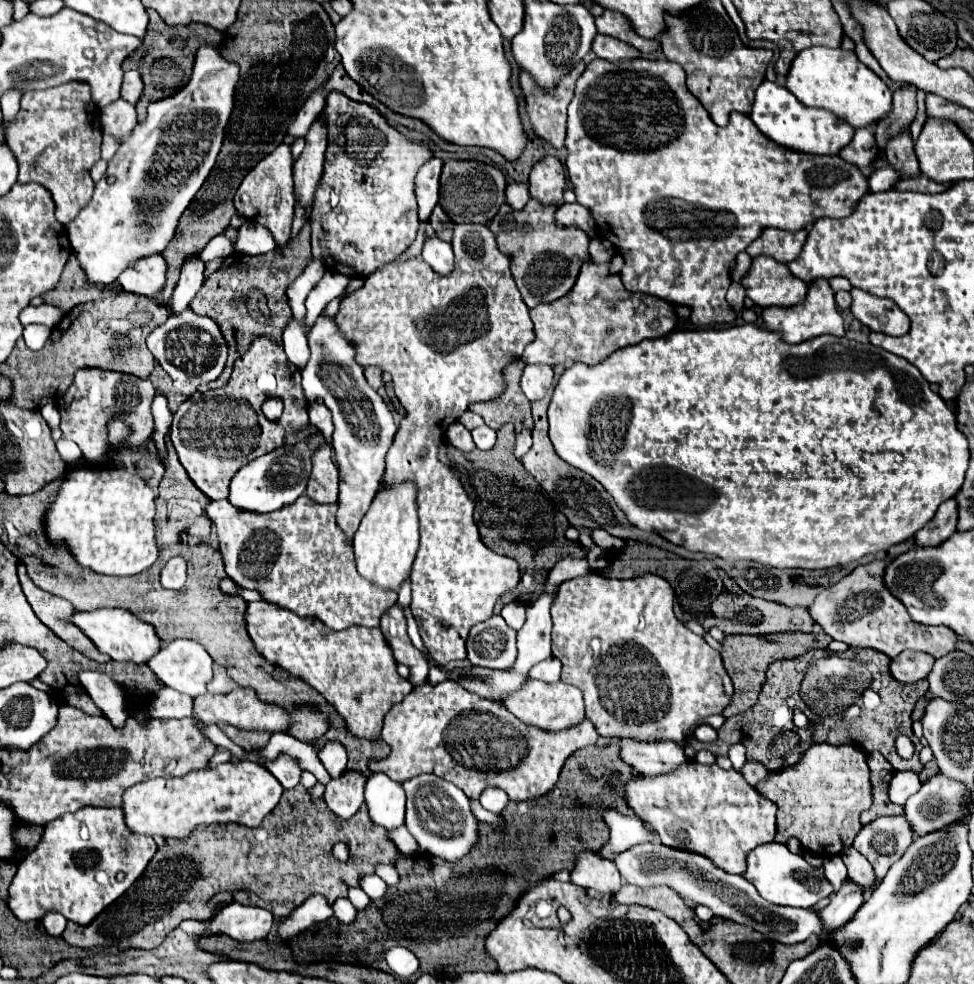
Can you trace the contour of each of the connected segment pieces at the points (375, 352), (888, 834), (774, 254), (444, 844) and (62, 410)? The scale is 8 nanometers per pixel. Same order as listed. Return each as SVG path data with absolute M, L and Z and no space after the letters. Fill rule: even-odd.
M457 224L451 244L455 250L453 274L437 276L423 258L383 266L373 272L359 290L347 294L335 314L339 332L355 344L355 362L361 366L379 366L389 372L393 376L395 394L407 410L407 418L401 422L395 442L387 452L383 484L387 488L401 482L413 482L417 486L421 546L417 552L419 566L413 566L411 572L411 612L429 656L441 666L467 658L465 642L469 630L493 614L493 606L501 594L517 588L521 568L513 558L499 556L481 542L473 520L475 506L455 474L439 462L437 450L447 426L457 422L469 404L493 400L503 392L501 370L513 360L519 360L525 346L535 340L529 308L509 272L507 256L497 248L493 232L489 232L485 224Z
M905 814L877 818L861 828L855 836L853 848L873 864L875 882L871 884L871 890L881 884L891 864L905 854L913 842L913 834L913 826L905 820Z
M765 228L757 240L753 240L747 248L749 256L771 256L777 262L789 264L795 260L805 244L807 230L797 230L797 232L787 232L787 230L775 230L775 228Z
M433 774L415 776L413 780L403 782L403 788L407 792L405 826L417 840L421 852L443 858L447 862L465 858L479 840L479 820L473 816L471 800L465 796L465 792Z
M77 370L75 374L75 380L69 387L65 396L59 400L59 414L61 414L61 432L63 432L63 438L65 440L73 440L81 452L83 452L83 458L89 462L89 464L95 464L95 466L103 466L107 456L109 456L109 420L121 420L131 432L129 436L123 440L123 446L125 450L131 450L131 448L141 448L149 436L153 434L153 414L151 414L151 402L153 402L153 396L155 396L155 388L149 380L141 380L137 376L131 376L131 374L119 374L119 372L107 372L107 370Z

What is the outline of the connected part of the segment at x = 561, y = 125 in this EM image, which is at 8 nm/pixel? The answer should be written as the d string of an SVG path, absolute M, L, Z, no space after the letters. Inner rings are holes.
M583 60L571 70L569 76L561 81L561 86L557 92L551 96L545 96L543 92L537 92L533 88L533 80L521 72L519 84L525 96L525 106L527 106L527 116L529 122L535 130L535 134L551 144L553 148L563 148L565 146L565 136L567 136L567 106L574 96L577 79L586 69Z

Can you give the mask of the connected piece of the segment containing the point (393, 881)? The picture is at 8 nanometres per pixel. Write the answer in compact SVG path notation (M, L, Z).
M377 866L377 876L381 876L391 886L399 884L399 872L393 866Z

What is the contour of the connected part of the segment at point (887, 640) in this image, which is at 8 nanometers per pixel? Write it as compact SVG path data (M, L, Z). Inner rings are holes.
M871 562L865 566L857 566L849 576L845 576L841 582L835 586L823 590L813 606L811 606L811 616L813 620L829 634L833 640L841 640L849 646L861 646L861 648L873 648L889 658L899 656L903 650L921 650L931 654L933 658L941 658L953 650L957 650L957 634L949 630L947 626L923 626L915 624L905 606L895 600L895 596L889 596L885 592L885 586L881 584L881 572L885 570L885 562ZM881 588L883 588L883 598L881 598ZM849 590L851 590L851 612L847 618L843 618L841 612L847 608L849 600ZM865 590L867 590L867 606L865 606Z

